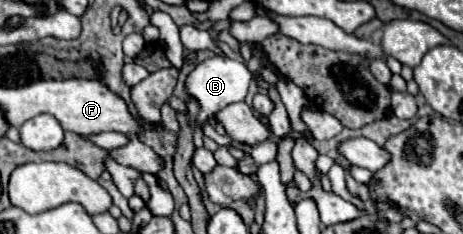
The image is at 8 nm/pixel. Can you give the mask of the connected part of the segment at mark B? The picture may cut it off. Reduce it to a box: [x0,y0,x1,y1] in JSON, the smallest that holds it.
[185,57,251,121]

